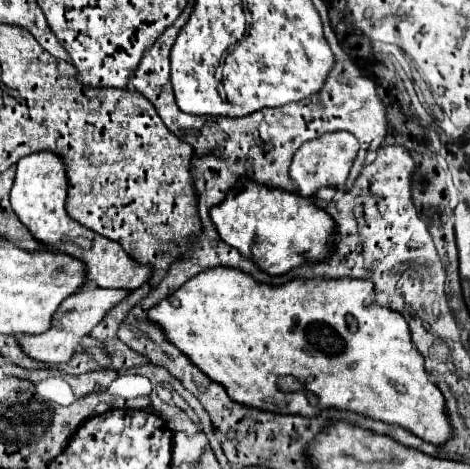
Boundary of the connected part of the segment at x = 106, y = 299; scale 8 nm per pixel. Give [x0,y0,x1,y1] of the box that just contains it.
[19,284,127,364]

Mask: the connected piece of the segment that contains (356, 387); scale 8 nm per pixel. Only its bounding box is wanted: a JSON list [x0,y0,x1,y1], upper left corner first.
[147,266,451,444]

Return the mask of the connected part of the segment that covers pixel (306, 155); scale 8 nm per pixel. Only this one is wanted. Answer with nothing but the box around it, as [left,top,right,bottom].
[291,131,359,198]

